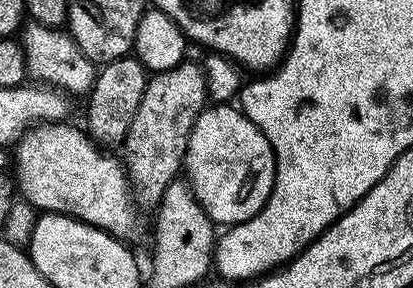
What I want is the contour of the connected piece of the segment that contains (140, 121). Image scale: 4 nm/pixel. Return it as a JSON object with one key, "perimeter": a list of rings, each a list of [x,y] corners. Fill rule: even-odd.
{"perimeter":[[[184,61],[173,69],[154,72],[148,78],[141,105],[133,117],[133,125],[129,125],[127,139],[121,148],[121,159],[136,204],[154,208],[161,193],[165,193],[165,185],[180,178],[191,130],[208,103],[205,73],[198,62]]]}

